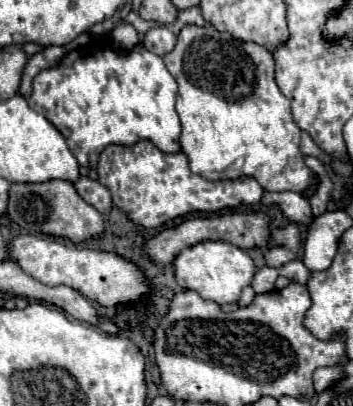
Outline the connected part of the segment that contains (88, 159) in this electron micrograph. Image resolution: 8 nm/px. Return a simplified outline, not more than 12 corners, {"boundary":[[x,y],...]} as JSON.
{"boundary":[[142,43],[82,47],[28,103],[82,167],[180,151],[176,79]]}

